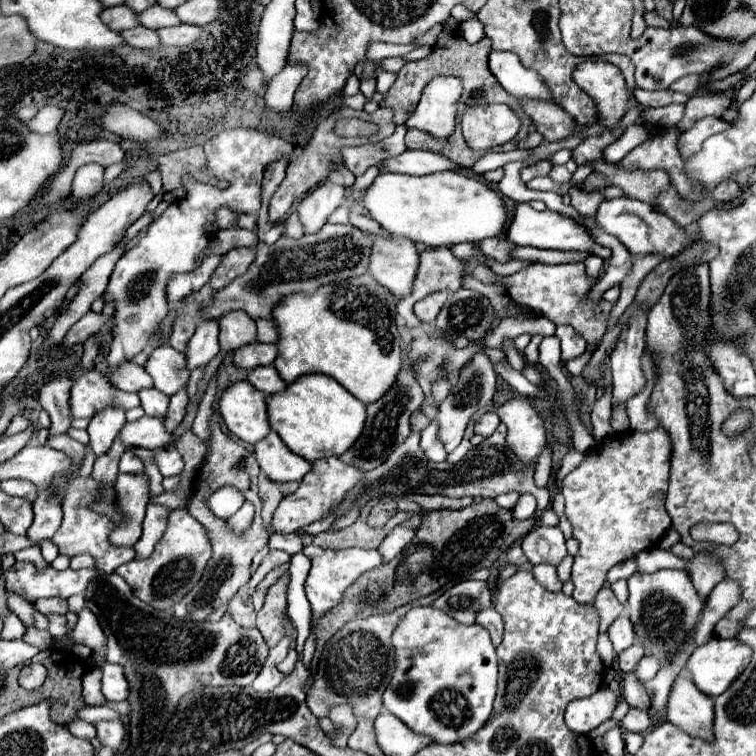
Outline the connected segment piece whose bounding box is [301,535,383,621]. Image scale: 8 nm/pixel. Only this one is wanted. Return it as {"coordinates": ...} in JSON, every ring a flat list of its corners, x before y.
{"coordinates":[[301,535,303,537,303,553,311,559,313,567,309,571,309,577,305,581,305,593,307,593,307,599,311,603,311,611,313,611,313,621,317,621,325,611,329,611,331,607,335,607,341,597,343,597,343,591,365,571,381,565,381,555,375,551,375,549,341,549,341,551,335,551,335,549,319,549,311,543,313,537,309,535]]}

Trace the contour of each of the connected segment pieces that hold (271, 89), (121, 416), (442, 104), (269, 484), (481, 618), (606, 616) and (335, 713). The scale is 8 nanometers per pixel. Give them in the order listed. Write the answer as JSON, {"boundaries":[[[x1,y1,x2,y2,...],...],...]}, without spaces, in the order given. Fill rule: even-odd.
{"boundaries":[[[287,63,285,69,267,87,265,107,269,107,269,111,275,111,279,115,289,115,289,109,293,105,293,95,297,91,301,79,305,77,305,73,307,73,307,69,303,69,303,65]],[[107,407,103,411,99,411,89,427,87,427,87,433,89,433,89,445,91,445,91,451,95,453,95,457,101,457,103,453,107,453,107,449,113,445,119,429,125,425,125,411,121,409,113,409,113,407]],[[435,77,423,91,417,109,407,119,407,129,421,129,437,139,449,139,457,123,457,99,461,95,461,81,457,77],[433,113,437,121,433,127]],[[261,475,259,477,259,497,263,501,263,521,267,525,267,529,271,531,271,517,273,517,273,511,277,509,279,501,283,499,283,493,281,493,281,485,271,481,269,477]],[[489,607,481,613,477,613,477,623,483,625,491,633,491,641,497,647,503,639,503,619,501,619,501,615,493,607]],[[603,587,595,597,595,607,599,609,599,615,601,615,599,633,607,633,611,623,623,613,623,605,617,601,615,593,609,587]],[[335,705,335,707,331,707,327,717,335,723,335,727,339,727,337,735,329,733,333,745,347,747,347,739,355,731,355,713,353,713,351,705]]]}

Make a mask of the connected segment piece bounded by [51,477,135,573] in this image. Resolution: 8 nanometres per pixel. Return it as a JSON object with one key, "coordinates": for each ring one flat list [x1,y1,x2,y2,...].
{"coordinates":[[73,477,65,491,61,507,63,507,63,523,51,539,59,547,61,555,75,557,75,555,87,553,95,559,97,569,103,569,105,573,113,573,119,565,125,565,127,561,131,561,131,557,135,559,133,549,113,547,113,545,109,545,109,539,107,539,107,533,121,521,119,519,121,515,115,509,115,491,113,489,99,485,91,477,87,477,87,479]]}

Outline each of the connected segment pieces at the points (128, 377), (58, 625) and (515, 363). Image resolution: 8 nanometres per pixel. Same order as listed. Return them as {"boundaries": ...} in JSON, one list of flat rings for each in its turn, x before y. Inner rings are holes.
{"boundaries":[[[131,363,131,365,123,365,123,369,115,369,115,377,111,377,111,385,121,391,139,391,143,387,153,387,153,381,143,371,143,367]],[[47,615,49,619,49,633,53,637,65,637,67,635,67,619,65,615]],[[507,341,505,353,507,353,507,361,509,361,509,365,511,365,515,371,523,371,523,367,527,365,527,361,525,361,523,355,513,347,513,341]]]}

